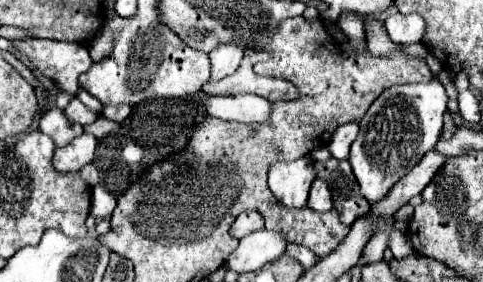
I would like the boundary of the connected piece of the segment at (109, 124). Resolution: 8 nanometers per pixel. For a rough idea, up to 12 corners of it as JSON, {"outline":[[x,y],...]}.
{"outline":[[98,116],[96,122],[84,126],[84,132],[98,140],[116,134],[118,122]]}

